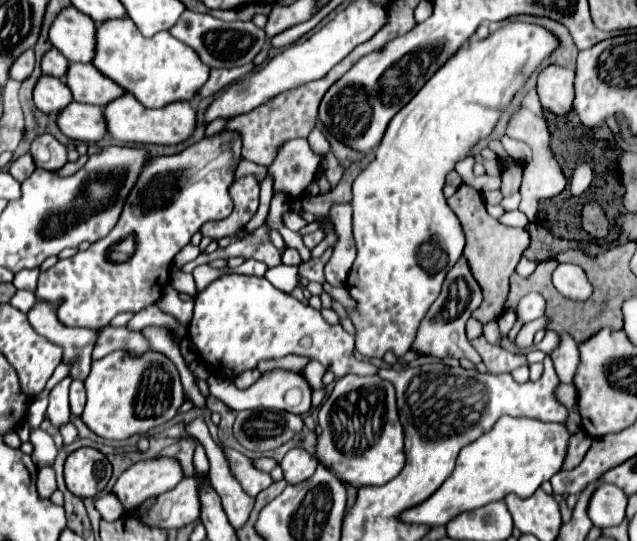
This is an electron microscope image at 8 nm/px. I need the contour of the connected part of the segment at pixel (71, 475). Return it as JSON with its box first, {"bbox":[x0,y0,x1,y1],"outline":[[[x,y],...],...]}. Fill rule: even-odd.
{"bbox":[64,448,112,498],"outline":[[[80,448],[66,458],[64,480],[68,490],[80,498],[98,496],[112,476],[108,458],[94,448]]]}

